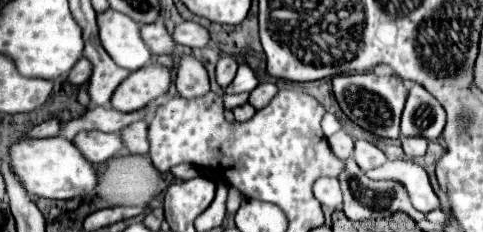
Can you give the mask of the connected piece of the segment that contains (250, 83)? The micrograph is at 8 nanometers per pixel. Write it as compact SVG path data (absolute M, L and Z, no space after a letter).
M240 64L236 78L230 82L230 86L226 88L228 94L240 94L240 92L252 92L258 86L258 80L252 72L252 68L248 64Z

